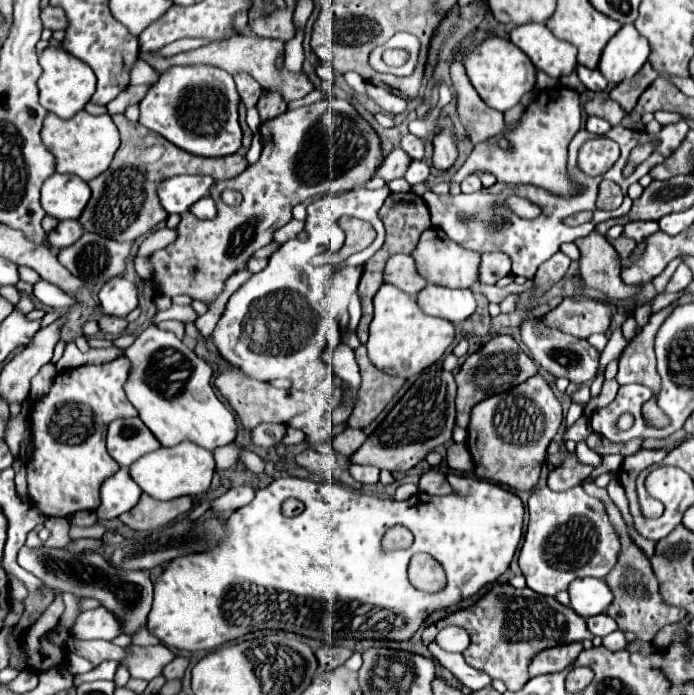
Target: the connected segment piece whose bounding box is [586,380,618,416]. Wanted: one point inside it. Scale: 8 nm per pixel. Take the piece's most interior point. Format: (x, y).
(609, 390)

